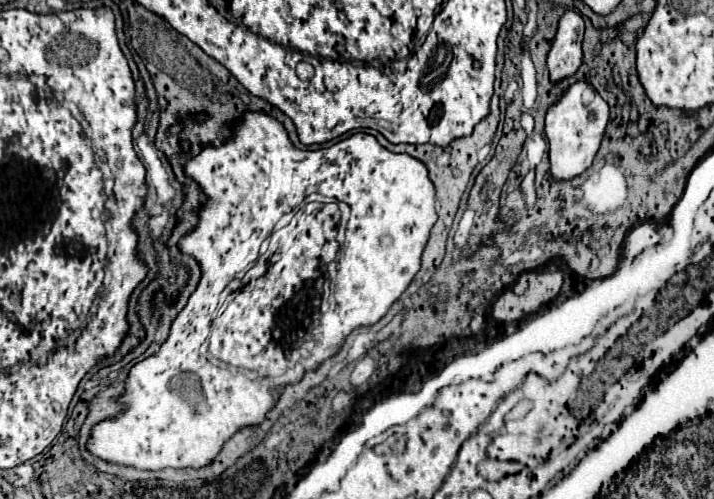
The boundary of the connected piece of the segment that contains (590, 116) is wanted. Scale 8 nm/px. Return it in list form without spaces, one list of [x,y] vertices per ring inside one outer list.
[[[575,81],[567,91],[563,91],[561,99],[549,107],[545,117],[545,133],[549,139],[549,163],[555,179],[573,179],[593,163],[593,157],[605,135],[607,121],[609,105],[587,81]]]

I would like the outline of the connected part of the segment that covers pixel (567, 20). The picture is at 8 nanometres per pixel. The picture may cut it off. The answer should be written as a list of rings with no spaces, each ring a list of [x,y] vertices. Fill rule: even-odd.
[[[565,11],[559,19],[557,35],[551,43],[551,51],[547,57],[547,67],[551,73],[551,81],[559,81],[563,77],[573,75],[581,65],[581,43],[585,33],[585,21],[577,11]]]

